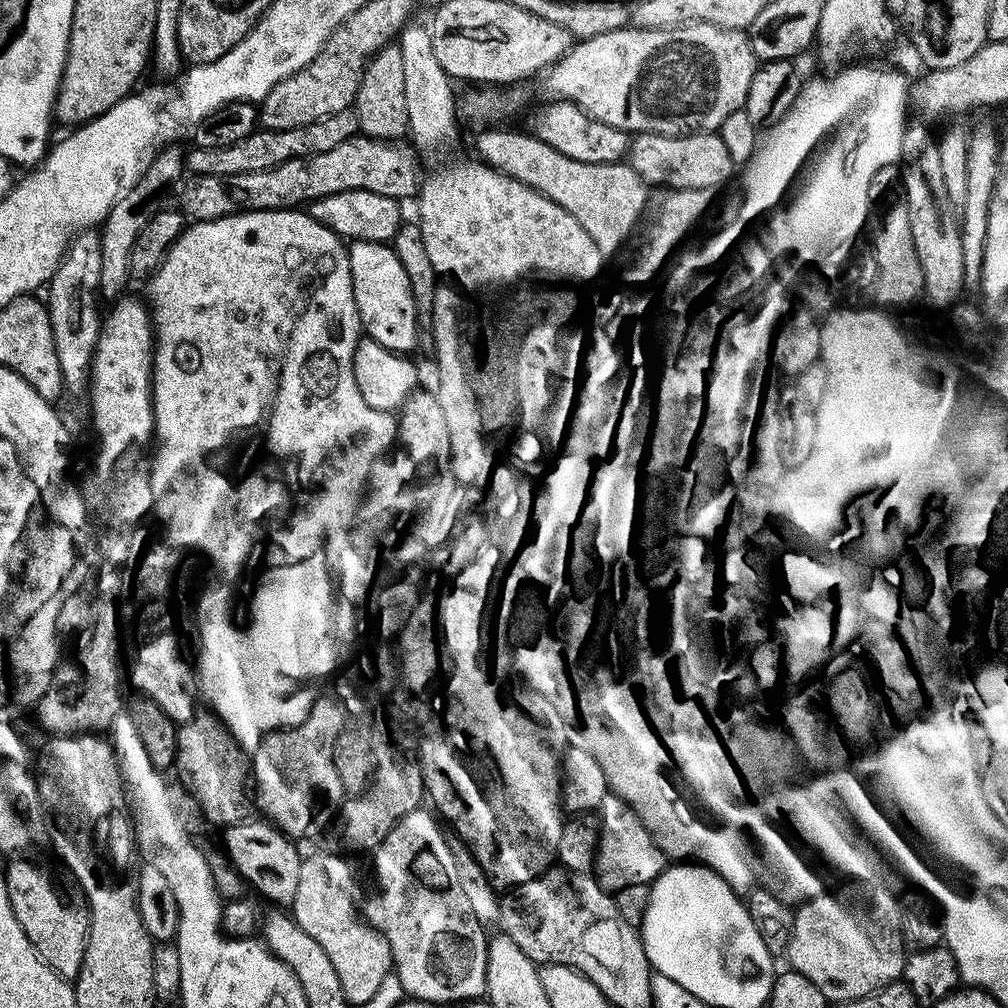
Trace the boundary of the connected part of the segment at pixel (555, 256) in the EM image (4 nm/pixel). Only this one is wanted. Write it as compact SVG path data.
M479 158L471 159L460 160L457 164L438 165L429 176L427 173L423 177L418 189L418 223L422 230L422 242L426 242L430 263L438 277L430 325L436 342L436 368L440 371L434 391L442 406L442 415L446 418L454 474L461 485L481 490L489 488L494 495L504 496L514 491L527 476L543 477L549 461L569 443L568 435L571 432L591 434L608 420L615 420L628 401L630 375L624 369L625 353L622 348L620 353L611 334L596 321L596 283L600 280L600 271L606 268L606 261L600 255L598 246L594 246L590 234L586 234L586 230L582 230L578 221L571 214L566 214L562 206L550 202L541 192L491 168Z

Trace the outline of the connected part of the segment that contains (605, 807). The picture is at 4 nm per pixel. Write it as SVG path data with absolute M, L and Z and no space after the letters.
M609 798L602 805L601 847L594 865L596 881L613 894L626 890L626 886L651 885L670 864L670 860L664 857L665 845L658 839L649 821L639 811L636 813L627 799L624 800Z

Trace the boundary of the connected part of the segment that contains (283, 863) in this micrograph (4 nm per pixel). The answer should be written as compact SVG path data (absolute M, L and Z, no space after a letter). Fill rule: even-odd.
M249 818L241 824L230 824L223 829L227 859L235 868L241 881L256 892L261 892L272 906L290 906L298 890L298 870L302 859L297 841L282 834L263 818Z

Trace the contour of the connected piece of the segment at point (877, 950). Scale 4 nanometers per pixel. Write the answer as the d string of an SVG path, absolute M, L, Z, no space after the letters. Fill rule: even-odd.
M848 882L845 888L825 890L813 900L806 900L795 909L792 932L789 934L787 967L810 978L829 1002L866 998L873 992L895 984L904 975L906 949L900 929L900 905L880 882Z

